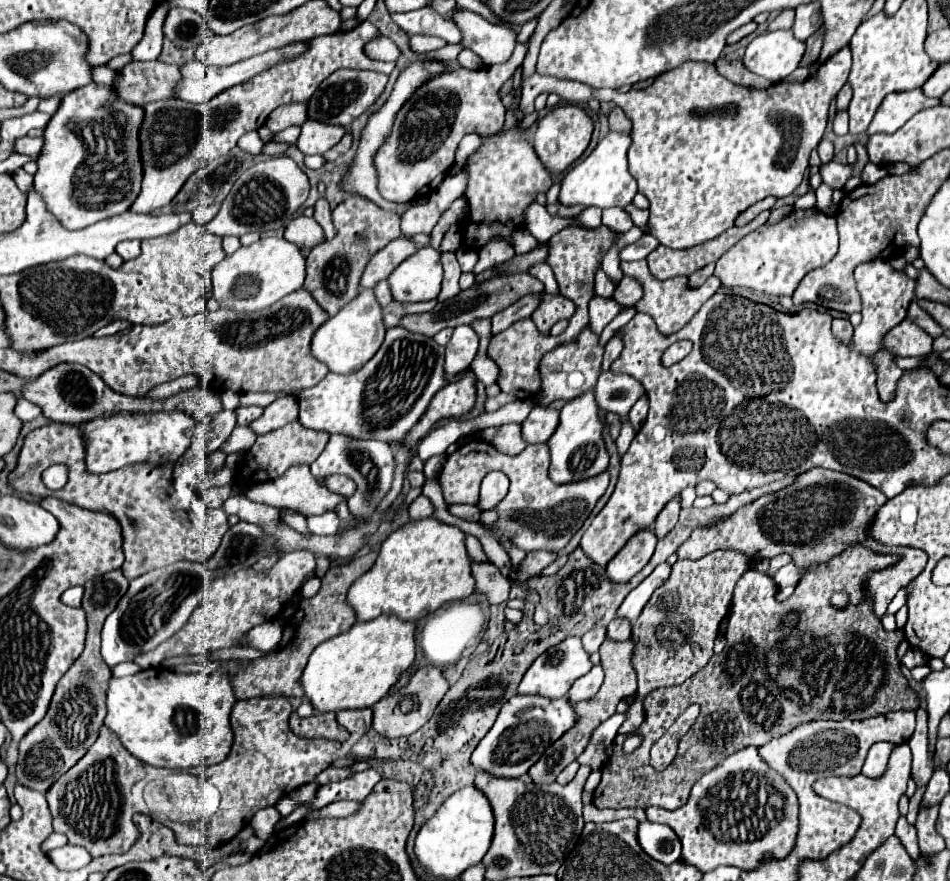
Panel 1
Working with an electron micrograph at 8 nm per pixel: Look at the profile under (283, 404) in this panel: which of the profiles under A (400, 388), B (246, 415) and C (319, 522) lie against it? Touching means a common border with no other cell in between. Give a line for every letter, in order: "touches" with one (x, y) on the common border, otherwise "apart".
A: touches (297, 406)
B: touches (258, 417)
C: apart

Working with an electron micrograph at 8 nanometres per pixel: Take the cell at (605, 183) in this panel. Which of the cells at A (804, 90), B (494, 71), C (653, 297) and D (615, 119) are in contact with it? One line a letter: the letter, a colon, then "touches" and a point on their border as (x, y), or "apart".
A: touches (628, 166)
B: apart
C: apart
D: touches (620, 131)

